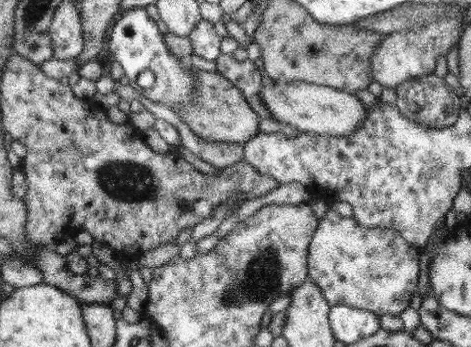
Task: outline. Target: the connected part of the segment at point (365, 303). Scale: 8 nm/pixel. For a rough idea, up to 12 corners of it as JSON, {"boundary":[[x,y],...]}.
{"boundary":[[330,208],[308,277],[333,305],[399,315],[420,248]]}

